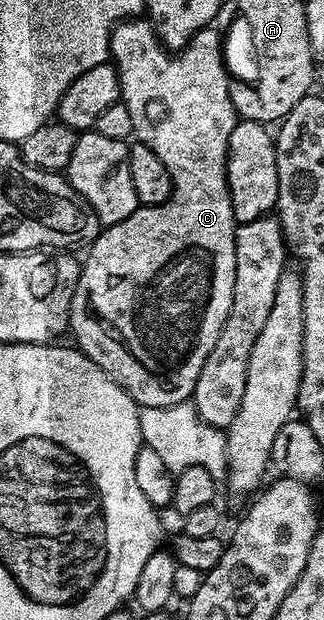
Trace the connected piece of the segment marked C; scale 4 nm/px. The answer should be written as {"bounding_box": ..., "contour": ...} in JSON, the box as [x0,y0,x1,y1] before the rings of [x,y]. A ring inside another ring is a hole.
{"bounding_box":[69,18,237,408],"contour":[[[128,18],[126,20],[120,20],[115,25],[115,29],[111,31],[111,54],[109,57],[110,63],[115,65],[117,74],[119,75],[119,91],[121,93],[121,102],[125,106],[125,110],[129,110],[133,121],[133,136],[136,141],[145,146],[149,146],[149,150],[153,150],[153,154],[157,154],[157,158],[161,158],[161,162],[165,162],[165,170],[169,170],[169,178],[171,179],[171,197],[167,199],[163,204],[157,206],[140,206],[135,209],[133,214],[129,214],[129,218],[125,218],[121,222],[112,224],[104,227],[100,231],[97,239],[86,249],[85,255],[82,257],[81,267],[79,270],[79,281],[75,287],[75,293],[73,294],[73,302],[71,303],[71,314],[69,317],[69,332],[70,335],[75,335],[74,343],[77,345],[80,352],[83,352],[92,362],[99,367],[102,372],[106,372],[111,379],[116,380],[124,390],[133,397],[135,403],[140,408],[148,408],[149,406],[173,406],[174,404],[180,404],[183,400],[191,400],[195,391],[195,383],[197,378],[201,374],[201,366],[205,366],[205,358],[209,358],[209,350],[213,350],[213,346],[217,342],[217,338],[221,334],[221,330],[225,326],[225,318],[229,318],[229,306],[233,306],[233,282],[235,281],[235,267],[237,266],[237,254],[235,253],[235,215],[233,214],[233,202],[231,201],[231,195],[229,194],[229,186],[227,185],[227,147],[229,146],[229,134],[233,134],[237,123],[237,113],[233,102],[231,101],[231,95],[229,94],[229,73],[225,63],[225,55],[223,56],[223,48],[225,49],[224,41],[215,33],[214,27],[208,26],[202,28],[195,37],[186,44],[185,47],[175,51],[164,48],[163,44],[157,38],[157,34],[153,30],[151,21],[146,18]]]}

